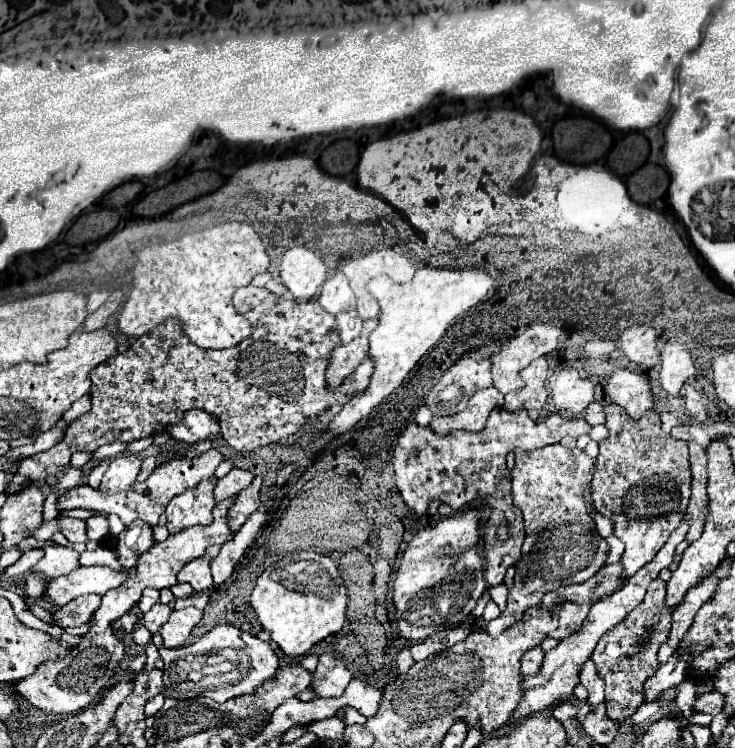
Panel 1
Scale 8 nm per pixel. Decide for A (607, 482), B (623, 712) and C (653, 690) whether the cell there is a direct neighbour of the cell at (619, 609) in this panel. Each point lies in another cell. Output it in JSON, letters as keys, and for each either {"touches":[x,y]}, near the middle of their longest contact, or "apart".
{"A":{"touches":[659,551]},"B":{"touches":[623,620]},"C":"apart"}

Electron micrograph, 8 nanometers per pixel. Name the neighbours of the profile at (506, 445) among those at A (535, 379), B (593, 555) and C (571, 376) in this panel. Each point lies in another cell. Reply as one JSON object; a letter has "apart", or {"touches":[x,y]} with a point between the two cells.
{"A":{"touches":[513,411]},"B":{"touches":[521,516]},"C":{"touches":[569,415]}}

